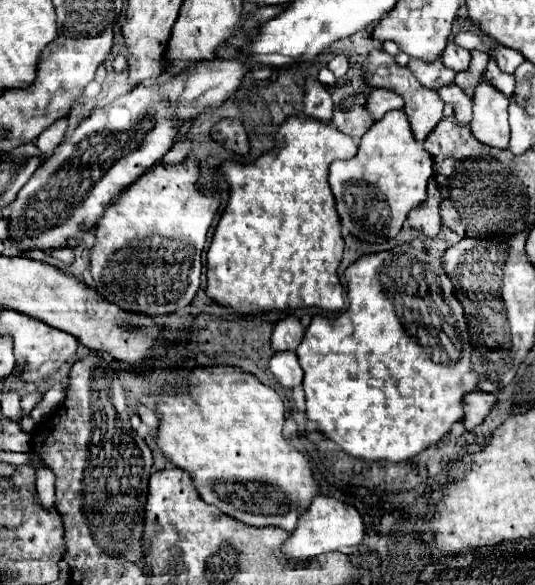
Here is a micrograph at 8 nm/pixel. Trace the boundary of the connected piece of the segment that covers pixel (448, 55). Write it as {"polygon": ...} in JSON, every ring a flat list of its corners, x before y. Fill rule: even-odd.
{"polygon":[[450,38,446,50,440,56,440,60,446,62,446,66,450,66,450,70,462,72,462,70,468,70,468,66,470,66,470,50,464,50,464,48,456,46]]}

